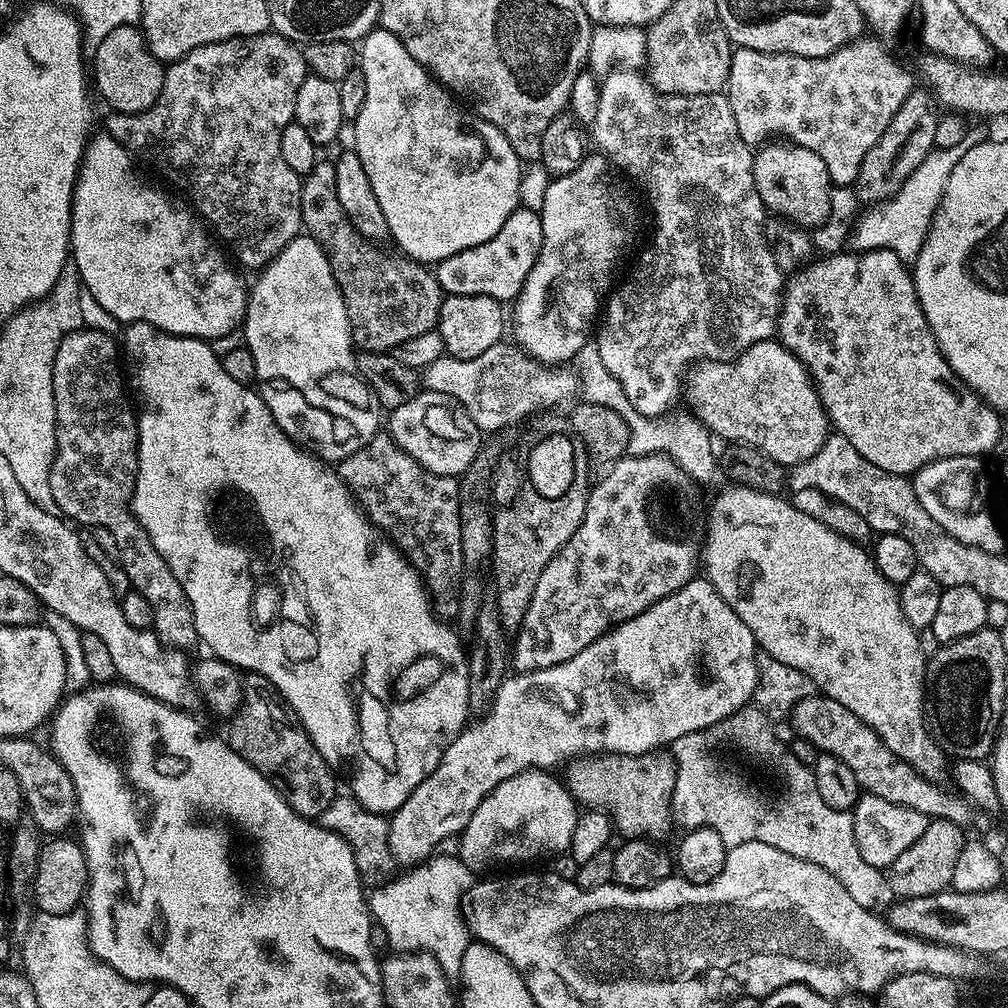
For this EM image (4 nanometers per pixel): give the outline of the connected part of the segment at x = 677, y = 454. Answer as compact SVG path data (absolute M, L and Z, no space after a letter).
M589 340L576 351L573 357L577 375L580 377L579 393L581 399L593 407L610 406L616 413L622 414L631 430L628 439L628 451L631 456L648 456L650 454L666 454L693 481L708 484L718 476L718 452L712 449L714 437L703 424L692 414L686 414L677 424L666 424L663 417L649 417L638 414L633 404L622 390L621 383L607 370L602 363L602 356L594 340Z

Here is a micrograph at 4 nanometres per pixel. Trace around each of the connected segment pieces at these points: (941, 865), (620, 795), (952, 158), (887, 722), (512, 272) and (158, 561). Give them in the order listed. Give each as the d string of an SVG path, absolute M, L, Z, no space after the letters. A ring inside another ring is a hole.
M929 819L926 830L922 830L922 838L918 838L910 850L906 850L892 863L890 883L893 893L897 897L913 900L923 896L937 896L939 892L945 891L954 878L954 866L962 854L964 843L965 829L959 828L954 822Z
M593 754L577 758L567 765L566 787L577 805L608 813L617 833L624 838L657 838L670 825L670 802L672 798L673 769L664 765L660 754L647 756L621 756L619 754Z
M978 122L976 124L978 125L965 133L960 144L942 150L933 149L931 154L923 159L921 166L910 174L910 178L896 192L894 199L887 201L881 210L872 210L872 220L868 220L868 232L864 232L864 223L861 220L855 223L854 227L860 231L860 244L864 244L864 236L868 236L868 244L872 244L872 236L876 236L876 244L880 244L882 249L893 252L894 249L900 248L900 252L904 252L904 256L908 256L908 252L912 252L912 248L908 248L908 244L916 244L916 240L925 240L928 231L924 228L924 224L931 226L932 221L928 219L928 216L936 213L932 204L940 205L936 198L942 198L942 194L945 193L946 183L950 180L954 166L962 160L967 151L991 139L992 132L984 125L987 123ZM908 228L912 228L912 232L908 232Z
M743 486L728 487L732 488L722 489L713 498L712 509L708 512L708 533L705 534L704 540L702 536L703 579L711 582L719 596L730 607L736 609L738 618L742 618L742 622L746 622L746 626L750 626L750 634L754 634L759 651L763 655L773 656L778 662L786 662L786 666L794 666L794 670L802 670L802 674L806 674L806 678L813 680L823 695L830 697L831 700L842 702L842 706L846 706L846 710L850 710L850 714L858 714L858 718L862 718L862 722L866 722L866 726L870 726L874 730L874 734L878 734L878 738L882 738L882 742L886 742L886 746L890 746L890 750L894 750L894 754L898 754L911 768L923 773L926 777L935 777L937 775L935 772L943 770L946 756L932 741L932 736L928 732L924 682L926 656L919 648L917 629L911 628L904 620L897 585L882 578L882 574L876 568L875 559L869 553L867 556L864 553L867 551L861 545L834 534L834 530L822 526L822 522L814 522L814 518L802 514L802 510L795 508L791 499L785 498L783 495L762 494L758 490Z
M521 206L510 214L510 218L506 218L506 222L502 222L502 230L498 230L494 238L439 261L434 268L436 281L440 289L450 296L482 294L501 302L512 302L519 297L530 270L534 270L541 246L542 222L539 211Z
M81 328L79 332L71 332L66 339L61 340L58 346L58 354L54 358L54 410L56 411L56 457L52 463L50 470L50 490L54 493L54 502L58 502L60 512L63 513L69 521L75 522L77 525L88 524L89 529L105 528L110 530L110 534L114 534L114 542L118 542L118 559L120 568L126 570L126 574L130 578L132 588L142 594L150 602L150 607L153 610L153 622L151 627L154 629L157 636L169 646L175 646L181 650L188 650L192 643L197 643L196 627L194 626L194 618L192 617L192 604L184 597L178 578L174 578L174 574L170 570L170 566L166 566L166 562L162 558L162 554L158 554L158 550L154 550L154 542L150 542L150 534L146 534L143 526L137 522L136 515L132 513L132 491L136 485L136 471L138 470L138 449L136 448L136 425L137 417L132 416L132 412L128 409L128 404L123 400L124 384L120 381L120 372L116 369L116 352L118 356L118 344L116 344L111 335L106 332L98 332L92 328Z

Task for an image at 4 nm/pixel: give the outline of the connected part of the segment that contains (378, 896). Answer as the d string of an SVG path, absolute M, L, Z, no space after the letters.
M435 855L411 867L408 872L397 875L379 888L371 889L367 897L366 904L372 913L373 921L384 931L384 936L388 939L389 949L401 952L429 952L434 959L442 966L442 970L450 978L459 977L462 970L462 954L466 954L470 943L470 934L466 929L460 910L462 898L474 883L473 869L468 868L460 861L459 855L452 856Z

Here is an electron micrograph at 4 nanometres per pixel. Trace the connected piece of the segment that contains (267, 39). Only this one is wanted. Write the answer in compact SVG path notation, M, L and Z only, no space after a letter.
M271 30L263 32L261 36L236 36L233 40L198 46L198 50L190 50L190 54L186 54L180 60L171 61L165 67L162 94L158 94L154 106L135 114L112 112L109 115L106 132L107 135L114 137L137 161L145 160L146 163L153 164L174 187L181 188L192 199L191 207L207 221L210 228L210 223L212 223L211 231L217 237L220 235L232 247L233 254L246 267L260 270L302 232L300 223L300 182L302 177L294 170L290 170L289 164L282 158L282 130L286 130L286 126L296 119L294 102L298 102L298 86L302 86L302 82L309 75L301 45L293 44L285 36L279 36L278 33Z

